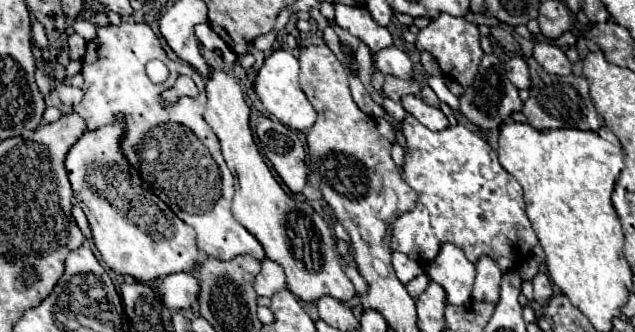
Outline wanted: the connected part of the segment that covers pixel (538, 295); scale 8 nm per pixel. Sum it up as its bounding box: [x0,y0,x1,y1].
[533,272,553,304]

